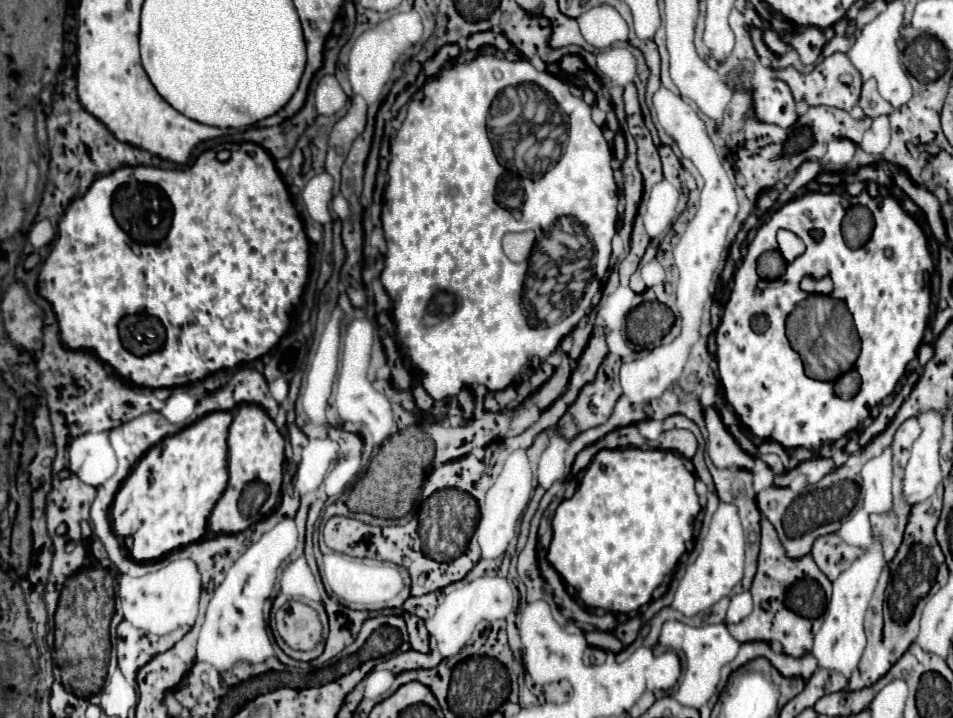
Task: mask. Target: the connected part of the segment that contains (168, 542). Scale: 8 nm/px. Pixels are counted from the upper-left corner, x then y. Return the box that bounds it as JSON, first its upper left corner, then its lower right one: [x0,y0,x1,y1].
[112,412,232,562]

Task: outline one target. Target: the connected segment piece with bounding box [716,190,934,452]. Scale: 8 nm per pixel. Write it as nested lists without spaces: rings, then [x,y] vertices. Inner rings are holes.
[[[864,190],[856,197],[848,196],[848,202],[866,206],[876,220],[874,234],[866,248],[850,250],[844,244],[840,232],[846,214],[842,196],[806,194],[790,200],[772,214],[752,240],[746,258],[734,274],[734,288],[724,308],[720,328],[716,330],[718,378],[728,404],[752,436],[774,440],[786,450],[806,448],[810,452],[820,452],[824,444],[834,444],[870,418],[870,412],[894,392],[908,362],[916,358],[929,323],[928,272],[932,272],[934,264],[926,246],[926,236],[916,218],[904,212],[892,196],[872,198]],[[780,228],[794,232],[806,244],[806,250],[788,266],[782,278],[762,284],[756,274],[756,260],[764,252],[778,248],[776,232]],[[814,230],[822,232],[818,240],[812,236]],[[804,276],[814,280],[830,276],[834,285],[831,296],[844,300],[854,318],[862,342],[856,360],[856,372],[862,378],[862,386],[850,400],[838,398],[832,382],[808,378],[800,356],[788,344],[784,322],[792,308],[804,300],[804,292],[800,290],[800,280]]]

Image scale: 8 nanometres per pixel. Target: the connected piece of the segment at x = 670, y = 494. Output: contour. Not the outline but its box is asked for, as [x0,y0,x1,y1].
[548,448,700,614]

